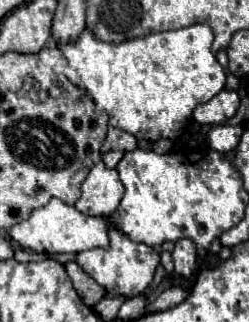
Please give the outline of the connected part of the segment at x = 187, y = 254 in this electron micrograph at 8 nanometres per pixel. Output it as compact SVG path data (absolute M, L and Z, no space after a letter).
M179 238L175 242L173 250L173 262L175 262L175 272L189 278L197 266L197 248L195 242L189 238Z

